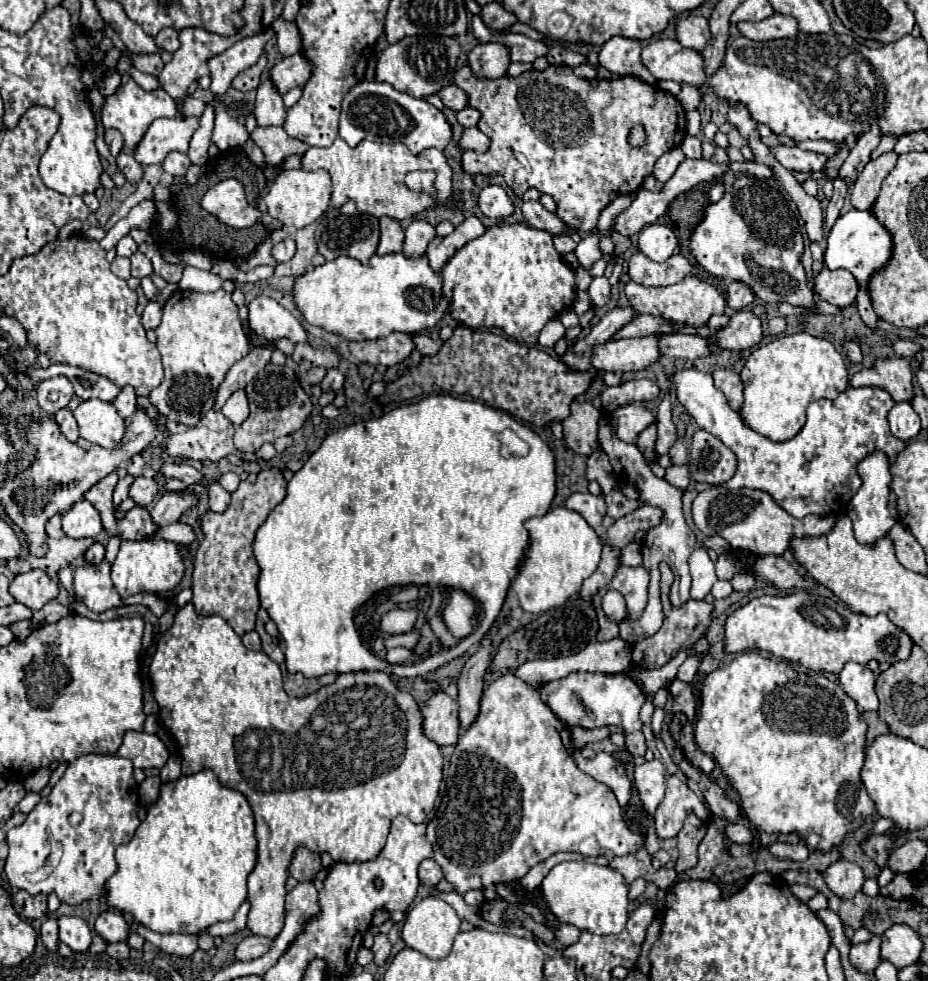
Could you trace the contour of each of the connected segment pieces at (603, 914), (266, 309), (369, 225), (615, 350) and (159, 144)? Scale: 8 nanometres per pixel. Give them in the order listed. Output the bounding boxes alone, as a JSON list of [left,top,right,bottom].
[[541,861,629,935],[247,297,307,343],[317,201,379,263],[591,335,657,373],[133,117,199,167]]

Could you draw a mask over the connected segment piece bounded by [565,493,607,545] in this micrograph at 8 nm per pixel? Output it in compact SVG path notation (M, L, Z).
M573 493L567 501L565 501L565 507L567 509L575 509L593 529L595 533L599 535L601 543L605 545L603 541L603 535L605 535L605 529L601 525L603 517L605 517L605 493L601 495L591 495L591 493Z

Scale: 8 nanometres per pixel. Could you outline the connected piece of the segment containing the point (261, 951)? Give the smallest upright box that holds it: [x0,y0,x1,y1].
[235,935,271,961]

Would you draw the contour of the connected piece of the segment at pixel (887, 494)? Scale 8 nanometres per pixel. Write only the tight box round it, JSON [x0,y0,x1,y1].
[847,451,899,543]

